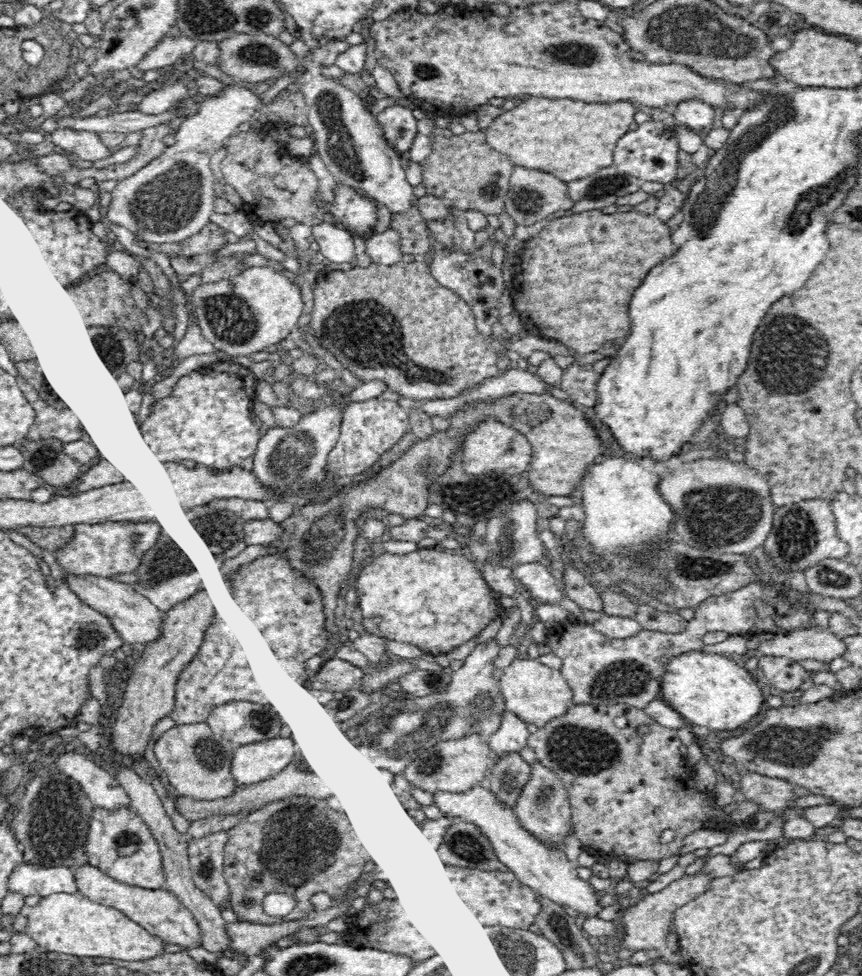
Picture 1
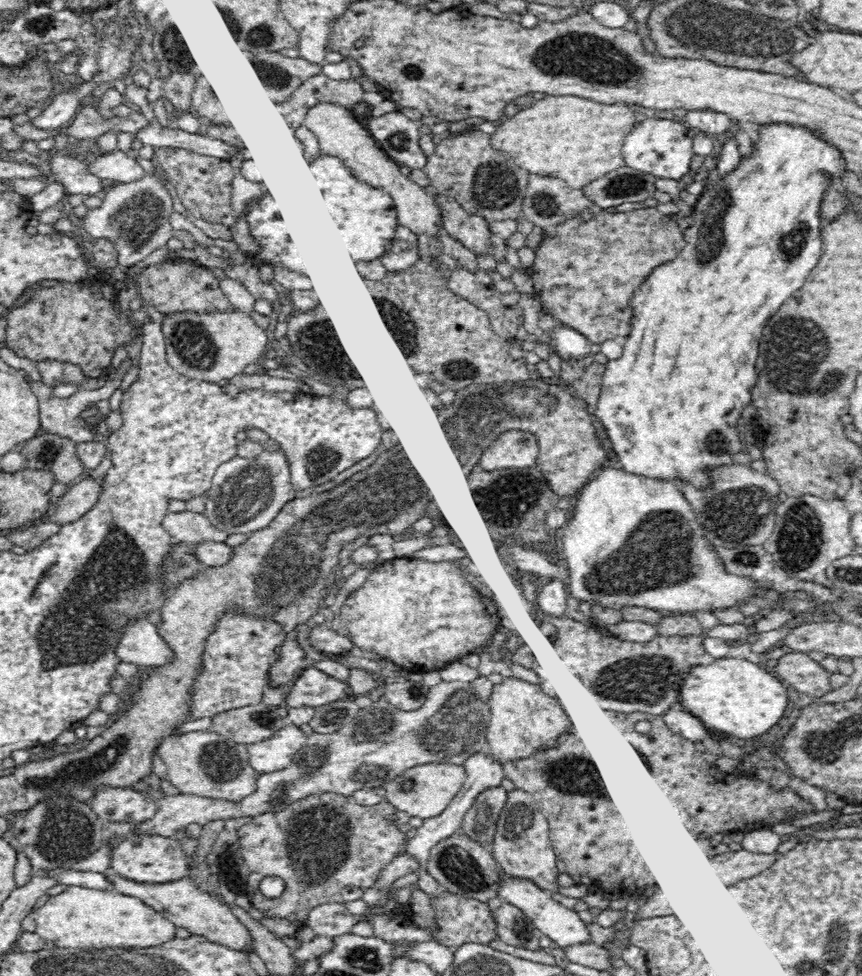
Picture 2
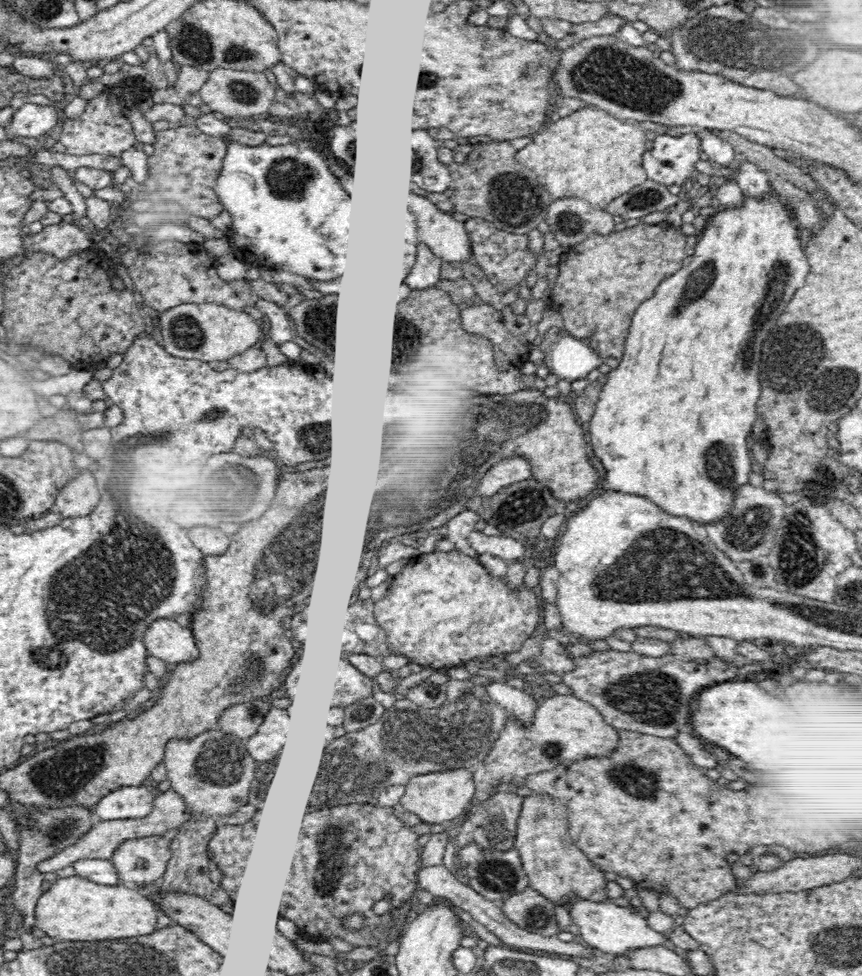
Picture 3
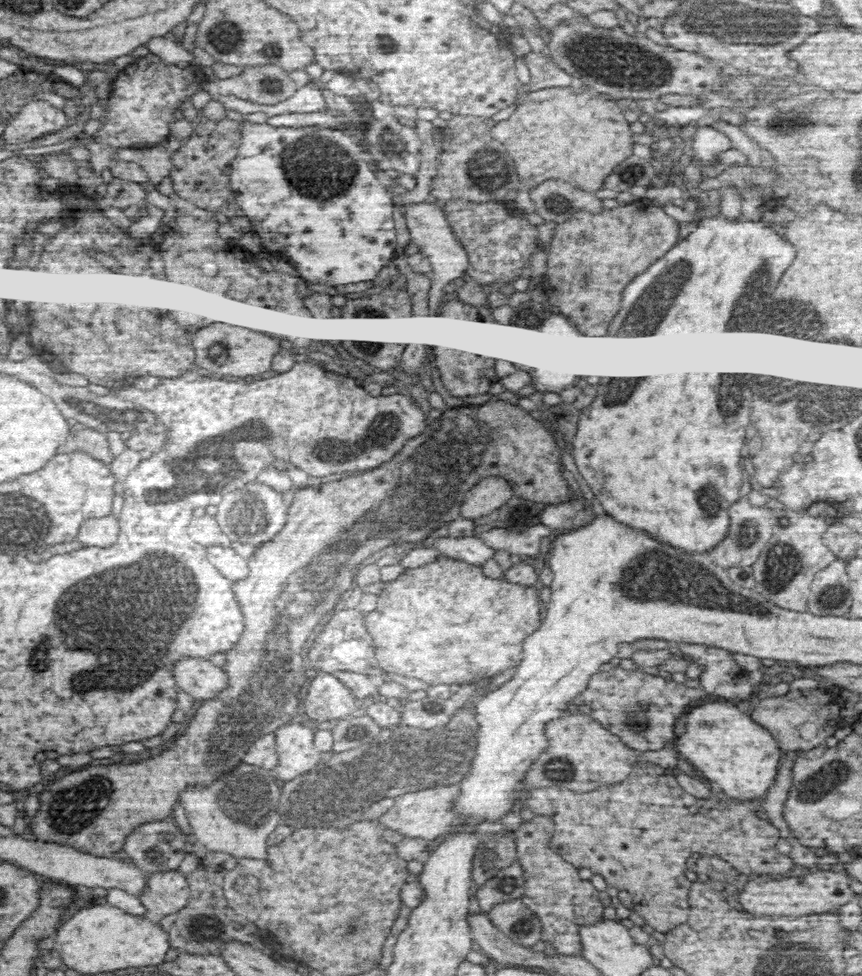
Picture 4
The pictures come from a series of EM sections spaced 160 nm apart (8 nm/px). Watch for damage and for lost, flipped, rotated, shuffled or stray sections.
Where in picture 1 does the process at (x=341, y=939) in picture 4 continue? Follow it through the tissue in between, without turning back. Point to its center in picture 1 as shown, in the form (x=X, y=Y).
(x=297, y=847)

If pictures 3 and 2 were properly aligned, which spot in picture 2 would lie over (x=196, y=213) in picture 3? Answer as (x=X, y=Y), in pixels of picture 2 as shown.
(x=202, y=227)

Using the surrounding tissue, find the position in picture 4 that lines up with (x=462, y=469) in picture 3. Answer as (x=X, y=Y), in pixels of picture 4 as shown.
(x=445, y=479)

